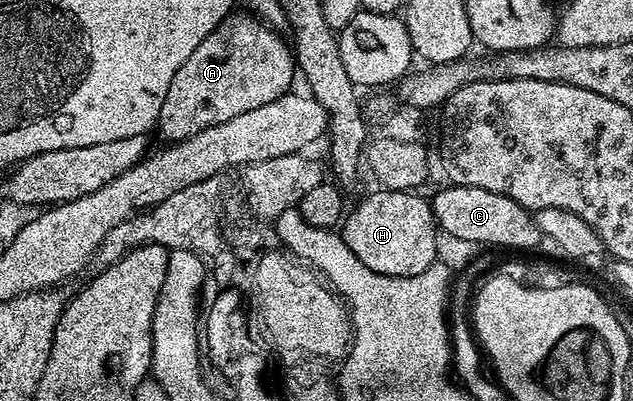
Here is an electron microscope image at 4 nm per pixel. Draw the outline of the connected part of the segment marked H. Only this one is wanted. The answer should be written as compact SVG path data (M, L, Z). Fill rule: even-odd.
M380 190L357 204L353 213L343 220L343 235L347 246L363 266L371 266L379 274L388 276L414 276L423 274L438 259L437 219L433 216L433 205L413 190L395 192Z

